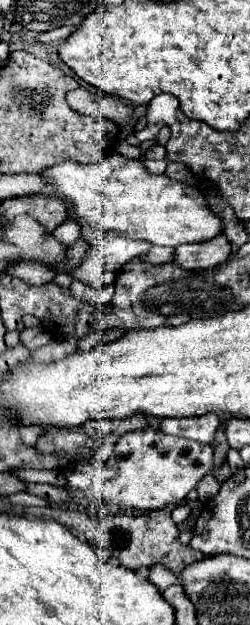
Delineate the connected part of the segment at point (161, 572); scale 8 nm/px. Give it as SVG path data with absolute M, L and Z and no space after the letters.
M156 564L156 566L152 566L150 568L150 582L152 584L156 584L160 590L164 590L166 586L172 586L172 584L176 584L178 580L176 580L176 576L174 576L174 572L170 572L166 566L160 566L160 564Z

